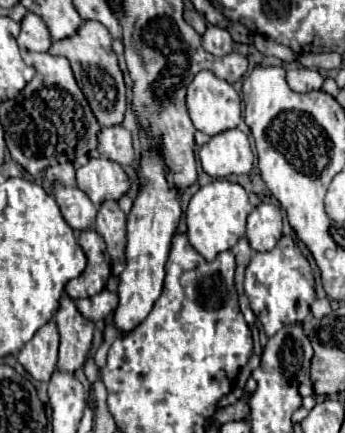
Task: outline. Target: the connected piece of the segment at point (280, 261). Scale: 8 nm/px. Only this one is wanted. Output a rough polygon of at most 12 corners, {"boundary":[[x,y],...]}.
{"boundary":[[294,240],[254,254],[244,292],[266,336],[304,322],[314,276]]}

